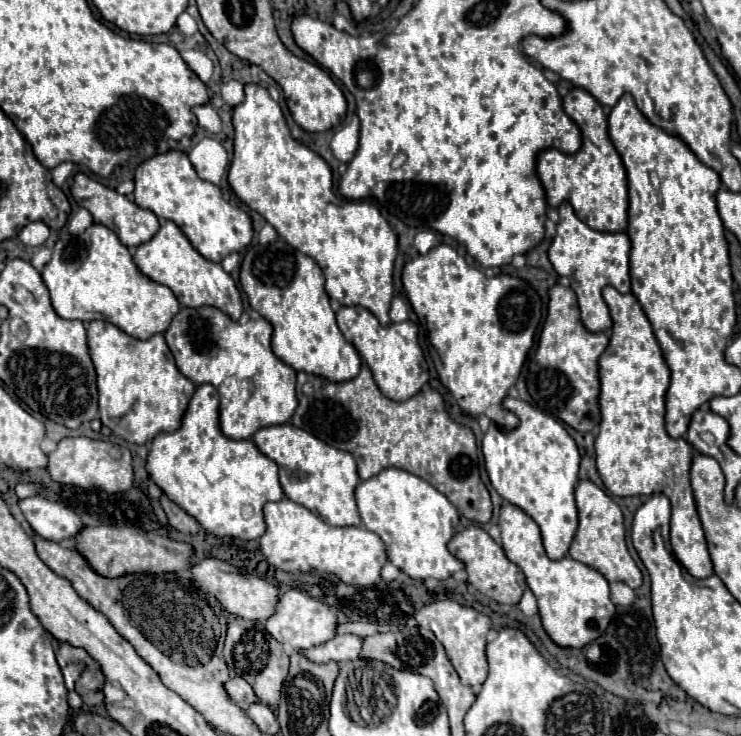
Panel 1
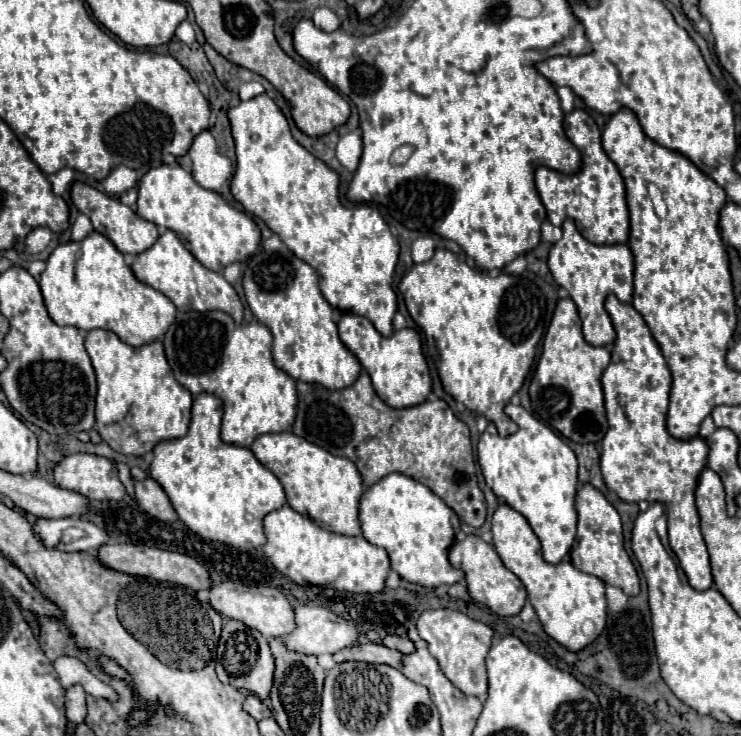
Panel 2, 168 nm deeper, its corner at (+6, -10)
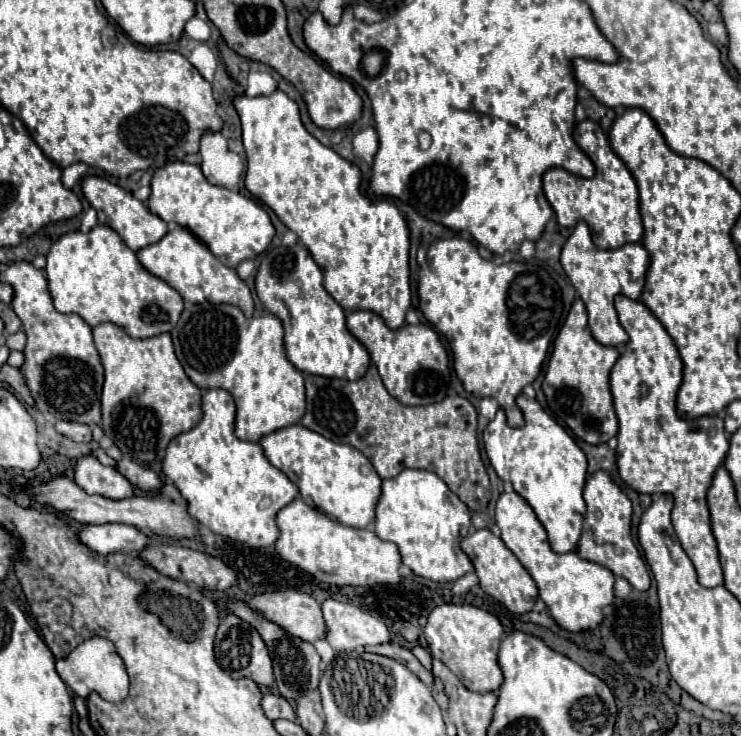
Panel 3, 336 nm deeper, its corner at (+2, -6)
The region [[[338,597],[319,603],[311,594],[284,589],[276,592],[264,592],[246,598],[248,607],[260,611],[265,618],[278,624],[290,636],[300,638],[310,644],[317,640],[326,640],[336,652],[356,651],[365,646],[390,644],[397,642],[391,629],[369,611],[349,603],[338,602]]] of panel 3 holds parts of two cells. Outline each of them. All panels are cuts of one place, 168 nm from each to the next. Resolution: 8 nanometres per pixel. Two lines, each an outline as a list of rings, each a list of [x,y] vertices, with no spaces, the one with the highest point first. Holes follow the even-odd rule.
[[[284,589],[276,592],[264,592],[246,598],[248,607],[260,611],[265,618],[278,624],[290,636],[300,638],[310,644],[317,640],[325,640],[327,626],[324,621],[321,603],[311,594],[297,592],[293,589]]]
[[[338,597],[330,598],[321,603],[324,621],[327,626],[325,640],[336,652],[356,651],[357,649],[364,649],[365,646],[397,642],[397,638],[393,636],[391,629],[382,619],[375,617],[365,609],[354,606],[346,599],[344,602],[338,602],[338,599]]]

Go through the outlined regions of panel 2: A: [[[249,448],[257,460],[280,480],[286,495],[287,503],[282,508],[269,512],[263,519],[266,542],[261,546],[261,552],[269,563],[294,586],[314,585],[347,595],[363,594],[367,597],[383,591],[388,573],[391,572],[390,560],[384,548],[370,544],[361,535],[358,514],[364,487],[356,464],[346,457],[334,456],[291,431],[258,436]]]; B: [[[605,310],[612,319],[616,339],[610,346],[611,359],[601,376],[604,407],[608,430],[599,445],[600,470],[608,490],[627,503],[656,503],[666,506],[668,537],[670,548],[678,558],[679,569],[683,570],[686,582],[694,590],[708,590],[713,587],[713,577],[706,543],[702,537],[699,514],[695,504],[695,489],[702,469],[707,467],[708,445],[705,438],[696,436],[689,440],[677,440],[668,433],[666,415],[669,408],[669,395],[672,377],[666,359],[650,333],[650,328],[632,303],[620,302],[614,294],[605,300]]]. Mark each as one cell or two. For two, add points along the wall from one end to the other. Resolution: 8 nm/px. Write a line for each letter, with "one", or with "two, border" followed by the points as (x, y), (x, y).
A: two, border (287, 502), (298, 512), (329, 531), (344, 535), (360, 535)
B: one

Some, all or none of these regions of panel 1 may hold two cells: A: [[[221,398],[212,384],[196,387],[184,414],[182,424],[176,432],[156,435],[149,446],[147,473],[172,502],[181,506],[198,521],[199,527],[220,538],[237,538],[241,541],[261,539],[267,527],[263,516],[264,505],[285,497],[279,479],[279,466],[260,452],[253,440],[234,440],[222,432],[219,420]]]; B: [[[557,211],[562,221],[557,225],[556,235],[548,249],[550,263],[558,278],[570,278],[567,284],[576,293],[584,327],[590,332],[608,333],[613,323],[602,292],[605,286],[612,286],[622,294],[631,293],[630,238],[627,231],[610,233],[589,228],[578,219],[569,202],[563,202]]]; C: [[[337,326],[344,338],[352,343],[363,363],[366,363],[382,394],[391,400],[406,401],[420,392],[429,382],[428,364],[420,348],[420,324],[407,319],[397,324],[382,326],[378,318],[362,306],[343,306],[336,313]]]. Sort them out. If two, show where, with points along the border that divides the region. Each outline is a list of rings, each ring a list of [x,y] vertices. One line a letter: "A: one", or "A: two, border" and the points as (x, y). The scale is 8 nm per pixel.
A: one
B: one
C: one

